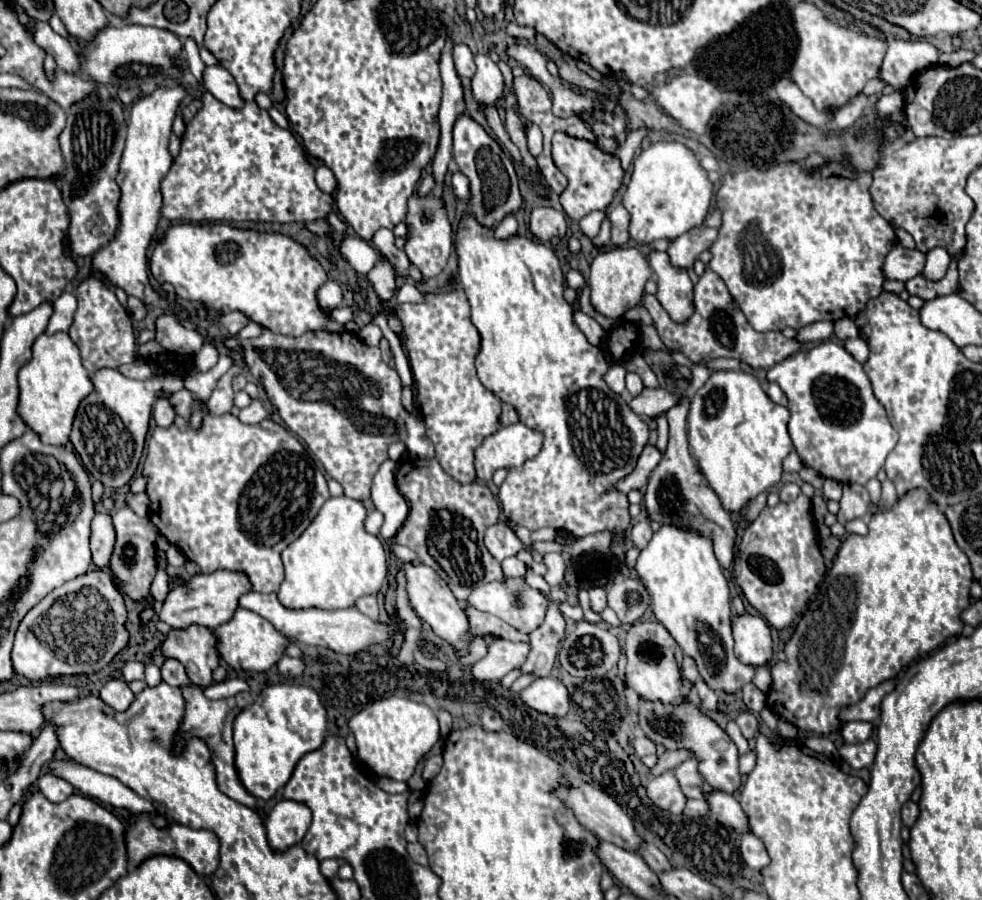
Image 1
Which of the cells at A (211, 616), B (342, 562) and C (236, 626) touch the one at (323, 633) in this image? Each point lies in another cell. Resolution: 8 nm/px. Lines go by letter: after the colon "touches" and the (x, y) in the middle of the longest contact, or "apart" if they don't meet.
A: touches (241, 596)
B: touches (311, 607)
C: touches (270, 622)

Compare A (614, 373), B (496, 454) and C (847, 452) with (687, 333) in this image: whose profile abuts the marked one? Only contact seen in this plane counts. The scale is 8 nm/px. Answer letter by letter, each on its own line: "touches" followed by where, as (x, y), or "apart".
A: apart
B: apart
C: touches (784, 358)

